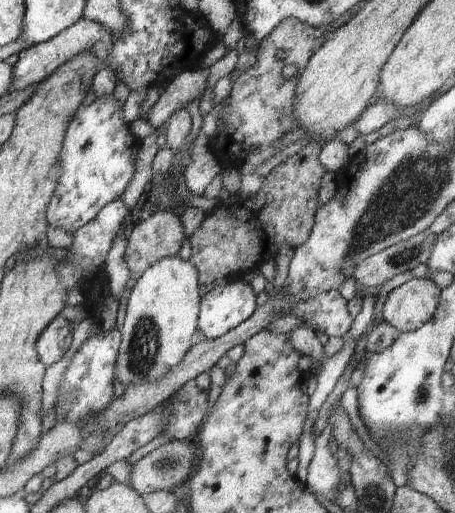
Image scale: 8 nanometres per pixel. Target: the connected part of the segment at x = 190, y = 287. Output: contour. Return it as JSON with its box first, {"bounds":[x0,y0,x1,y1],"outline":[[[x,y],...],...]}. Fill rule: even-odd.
{"bounds":[115,255,202,388],"outline":[[[178,255],[159,259],[157,263],[147,268],[147,271],[144,271],[143,275],[136,281],[127,301],[123,328],[120,329],[122,339],[115,366],[117,377],[126,388],[129,385],[155,383],[157,379],[162,379],[171,367],[181,363],[185,353],[193,345],[191,339],[193,339],[193,333],[198,328],[198,315],[202,300],[199,291],[198,273],[193,267],[193,263]]]}

